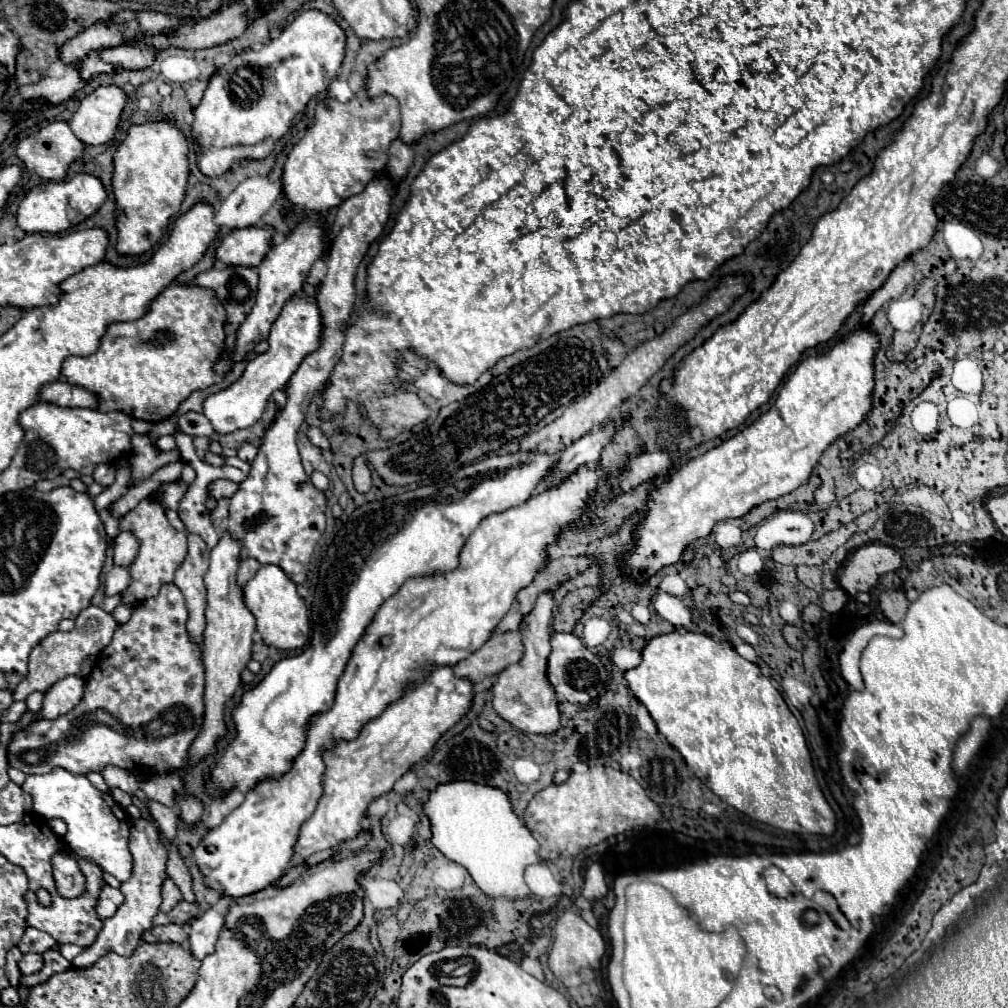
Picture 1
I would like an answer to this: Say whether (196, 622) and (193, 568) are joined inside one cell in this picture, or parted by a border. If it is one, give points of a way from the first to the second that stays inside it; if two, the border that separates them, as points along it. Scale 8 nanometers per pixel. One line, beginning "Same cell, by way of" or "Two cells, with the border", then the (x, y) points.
Same cell, by way of (202, 595)

